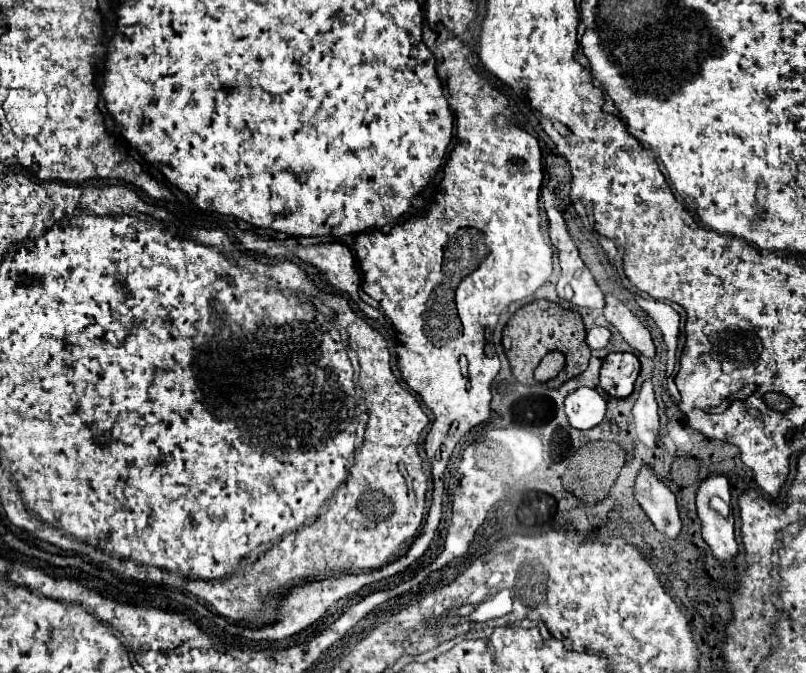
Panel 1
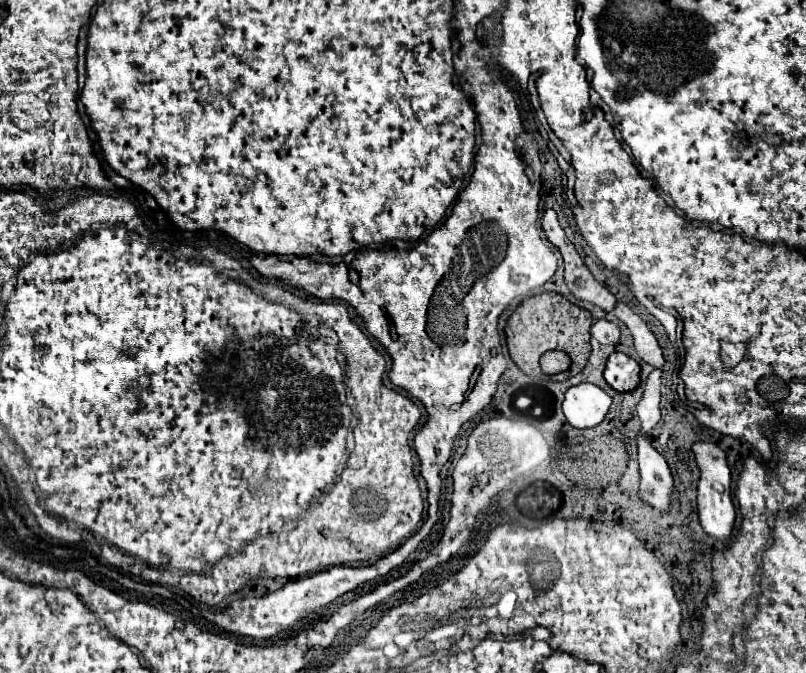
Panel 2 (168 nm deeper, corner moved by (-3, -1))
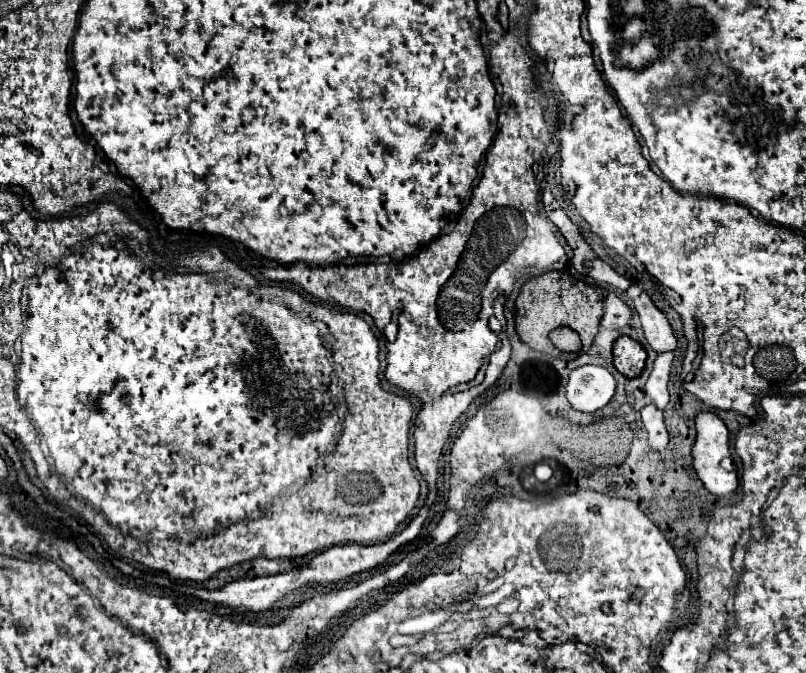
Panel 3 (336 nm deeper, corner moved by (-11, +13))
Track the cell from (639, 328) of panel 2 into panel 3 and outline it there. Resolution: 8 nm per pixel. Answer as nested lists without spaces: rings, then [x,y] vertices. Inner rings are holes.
[[[632,285],[626,291],[626,297],[634,303],[640,321],[642,321],[642,329],[644,329],[644,337],[646,341],[652,345],[652,349],[656,353],[664,353],[664,351],[674,351],[676,349],[676,337],[672,335],[670,323],[668,319],[658,311],[658,307],[650,301],[650,297],[638,287]]]

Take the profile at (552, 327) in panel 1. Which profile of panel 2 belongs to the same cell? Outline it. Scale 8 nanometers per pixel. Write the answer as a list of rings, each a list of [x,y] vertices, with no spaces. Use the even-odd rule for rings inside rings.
[[[546,291],[540,295],[526,297],[508,319],[510,357],[516,365],[518,365],[518,357],[522,359],[520,363],[536,363],[540,359],[539,366],[537,366],[538,375],[542,375],[540,373],[544,371],[546,375],[553,375],[550,376],[552,381],[566,381],[576,373],[580,373],[587,364],[590,349],[592,349],[590,347],[590,327],[592,327],[590,313],[586,309],[570,303],[560,293]],[[550,349],[560,349],[560,351],[550,351]],[[570,363],[572,363],[571,366]],[[540,365],[542,365],[542,370]],[[568,367],[570,368],[568,369]],[[560,371],[564,372],[560,373]],[[554,373],[559,374],[554,375]]]

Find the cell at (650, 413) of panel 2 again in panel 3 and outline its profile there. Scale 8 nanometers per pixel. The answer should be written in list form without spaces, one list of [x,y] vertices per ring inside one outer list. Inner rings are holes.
[[[662,353],[656,357],[654,361],[654,369],[646,381],[646,391],[652,399],[652,403],[658,407],[658,409],[664,409],[666,403],[668,403],[668,375],[670,375],[670,367],[672,367],[672,359],[674,359],[674,353]]]

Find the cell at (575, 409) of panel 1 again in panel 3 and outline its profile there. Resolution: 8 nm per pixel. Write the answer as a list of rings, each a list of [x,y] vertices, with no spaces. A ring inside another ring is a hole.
[[[582,365],[570,373],[566,385],[566,399],[576,411],[594,413],[608,405],[614,397],[616,379],[612,373],[598,365]]]

